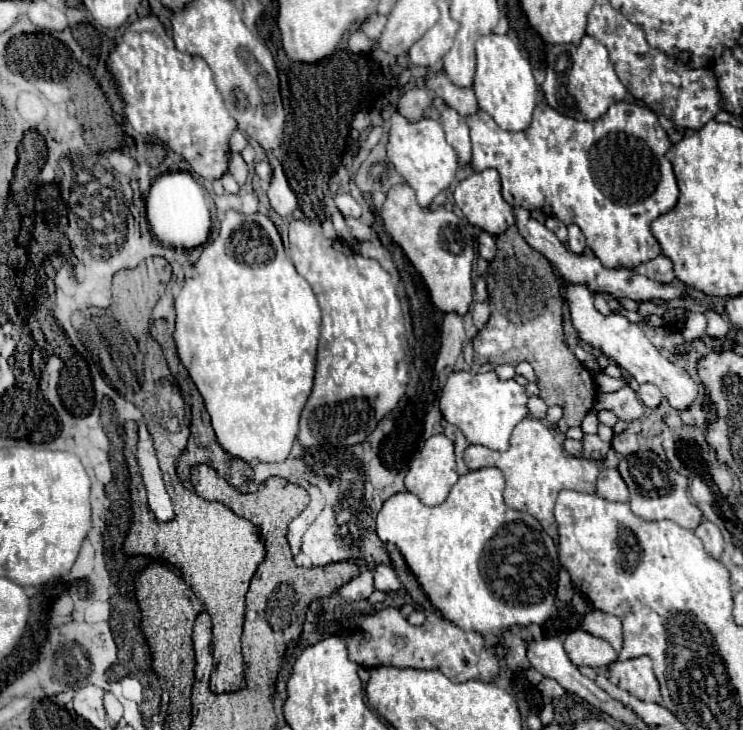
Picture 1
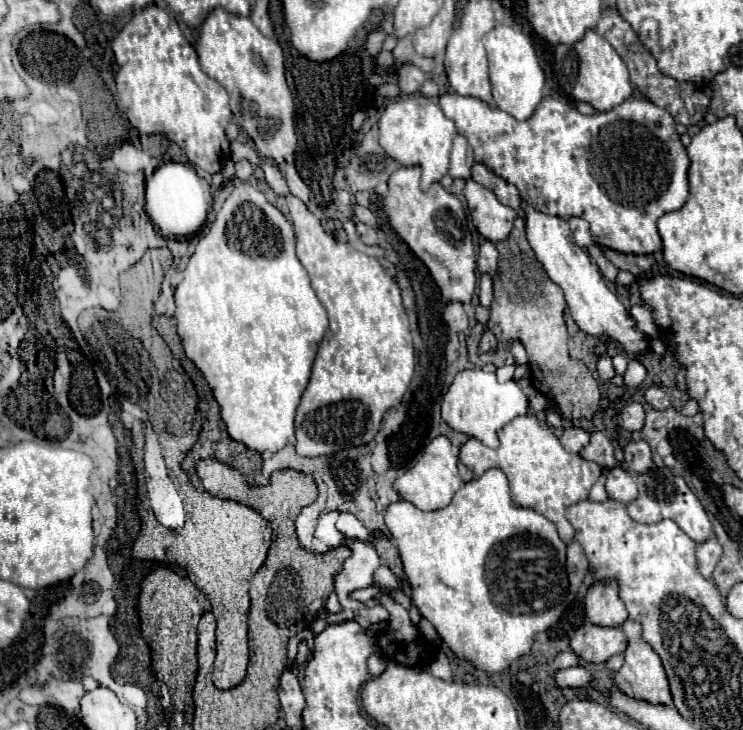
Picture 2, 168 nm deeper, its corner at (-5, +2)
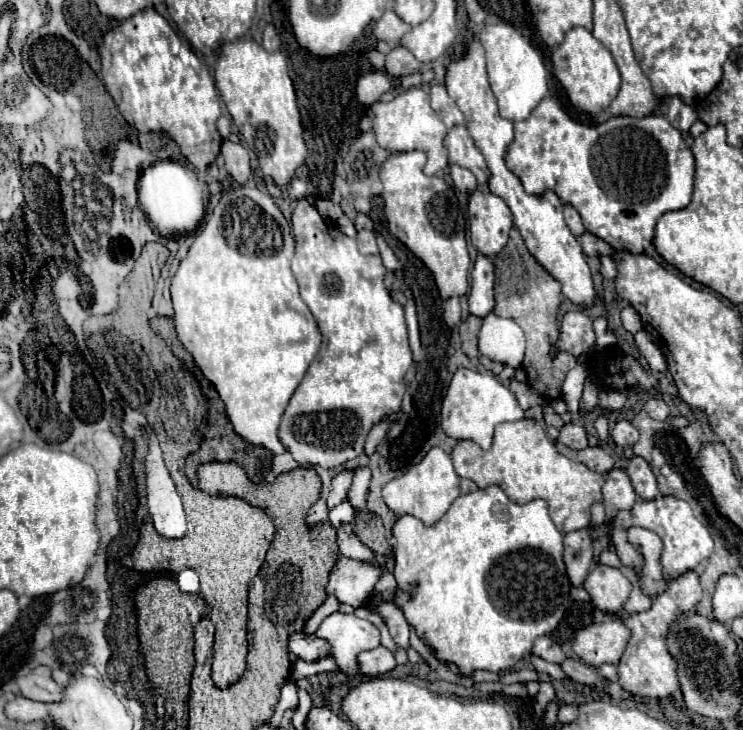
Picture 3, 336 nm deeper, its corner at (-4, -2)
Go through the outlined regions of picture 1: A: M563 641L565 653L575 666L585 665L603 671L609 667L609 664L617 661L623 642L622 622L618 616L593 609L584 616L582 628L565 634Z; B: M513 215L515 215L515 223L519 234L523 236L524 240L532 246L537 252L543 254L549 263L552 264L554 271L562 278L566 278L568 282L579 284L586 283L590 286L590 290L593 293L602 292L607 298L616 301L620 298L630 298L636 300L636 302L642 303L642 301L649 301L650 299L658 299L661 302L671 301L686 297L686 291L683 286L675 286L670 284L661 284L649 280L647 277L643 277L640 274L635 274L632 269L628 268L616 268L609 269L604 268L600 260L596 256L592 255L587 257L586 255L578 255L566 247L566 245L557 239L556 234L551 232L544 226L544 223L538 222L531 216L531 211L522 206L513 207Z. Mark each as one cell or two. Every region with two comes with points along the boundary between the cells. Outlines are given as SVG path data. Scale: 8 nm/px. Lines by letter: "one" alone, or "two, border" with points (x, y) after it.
A: two, border (581, 629), (606, 639), (618, 652)
B: one

